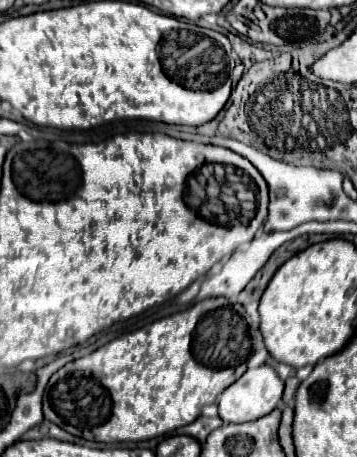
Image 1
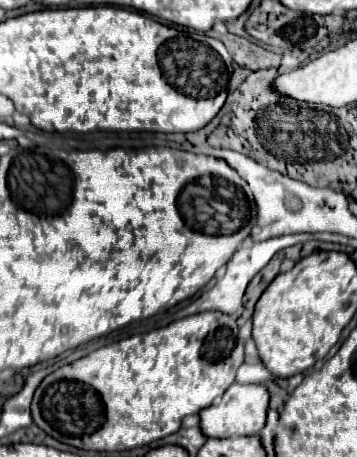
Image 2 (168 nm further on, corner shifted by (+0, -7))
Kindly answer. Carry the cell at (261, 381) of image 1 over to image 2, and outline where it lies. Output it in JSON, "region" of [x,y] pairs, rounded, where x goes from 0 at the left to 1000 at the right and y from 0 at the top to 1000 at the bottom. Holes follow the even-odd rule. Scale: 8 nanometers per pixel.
{"region":[[[653,838],[613,877],[602,877],[591,891],[569,895],[557,904],[563,912],[563,947],[585,961],[636,961],[636,956],[697,956],[720,952],[748,912],[748,886],[754,886],[754,860],[737,842],[664,842]]]}

